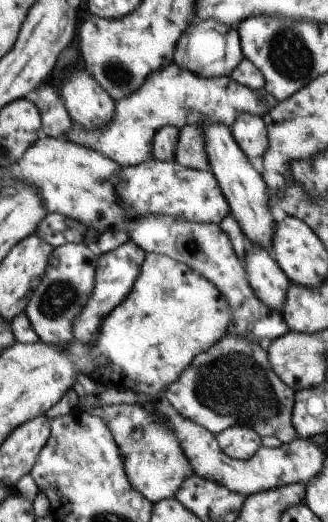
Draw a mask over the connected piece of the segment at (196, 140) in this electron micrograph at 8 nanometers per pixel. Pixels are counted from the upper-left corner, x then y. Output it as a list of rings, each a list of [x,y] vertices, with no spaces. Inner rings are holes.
[[[185,125],[178,130],[175,161],[187,168],[210,172],[203,140],[203,127],[201,125]]]

